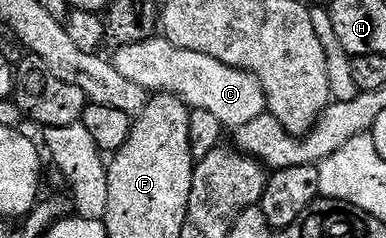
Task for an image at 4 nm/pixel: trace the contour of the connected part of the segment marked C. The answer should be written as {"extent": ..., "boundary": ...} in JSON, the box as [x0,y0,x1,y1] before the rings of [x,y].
{"extent":[110,36,268,128],"boundary":[[[162,36],[119,47],[115,53],[110,60],[114,68],[122,72],[122,76],[134,80],[134,84],[142,84],[146,91],[178,96],[192,110],[213,113],[225,128],[250,124],[250,120],[258,120],[258,116],[267,111],[268,101],[264,89],[253,74],[230,68],[230,64],[222,64],[222,60],[214,60],[214,56],[202,56],[202,52],[174,48],[174,44]]]}

